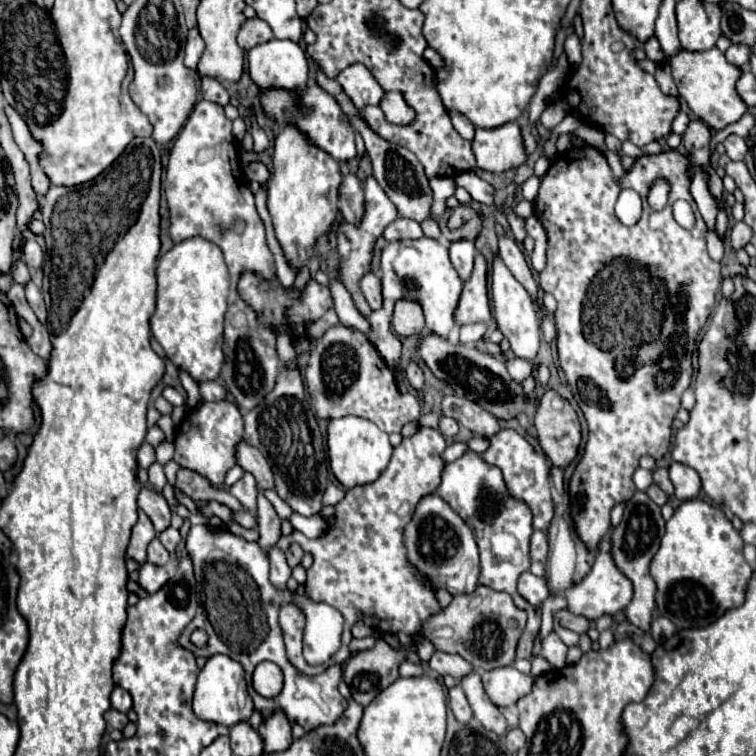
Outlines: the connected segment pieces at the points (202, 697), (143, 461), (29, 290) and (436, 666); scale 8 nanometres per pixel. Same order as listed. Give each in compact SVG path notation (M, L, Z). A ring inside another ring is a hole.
M213 655L207 665L201 669L197 677L197 689L193 697L193 711L203 721L213 721L221 725L235 725L237 721L243 721L251 717L254 712L254 704L248 693L248 684L244 679L243 665L227 655Z
M143 443L143 445L139 447L139 451L137 451L137 461L139 461L141 467L147 469L147 467L155 461L155 449L153 449L149 443Z
M27 283L27 285L25 285L25 293L27 293L27 303L29 303L31 309L35 311L37 319L39 319L41 323L45 323L45 321L47 321L47 309L45 309L41 291L39 291L33 283Z
M435 651L431 655L429 667L439 675L453 675L455 679L461 679L465 673L473 671L473 665L469 665L461 655L451 655L443 651Z

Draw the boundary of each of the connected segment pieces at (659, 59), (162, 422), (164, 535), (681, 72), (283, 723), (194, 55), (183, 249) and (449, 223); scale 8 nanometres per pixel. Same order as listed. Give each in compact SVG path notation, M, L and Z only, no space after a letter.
M655 35L645 43L645 53L647 53L647 57L649 57L651 61L655 61L655 63L663 63L663 61L665 61L665 53L661 51L661 45L659 45L659 41L657 41Z
M161 415L161 419L157 421L157 425L161 427L161 431L165 433L165 437L167 437L169 441L175 439L175 423L173 423L173 419L171 419L169 415Z
M167 527L165 531L159 533L159 539L161 539L161 543L165 545L165 549L169 549L169 553L175 555L175 547L177 547L177 543L179 543L179 531L173 529L173 527Z
M717 47L707 51L681 49L677 55L669 57L667 63L671 67L673 81L679 89L679 97L685 99L689 109L709 127L719 131L739 121L747 111L747 105L741 101L741 97L735 91L735 81L741 75L741 69L737 69L735 65L729 65L729 61L725 61L725 55Z
M275 711L273 715L265 717L259 727L259 733L265 741L265 753L285 751L293 741L291 723L283 711Z
M189 29L187 47L185 47L185 65L187 65L189 69L195 69L195 67L197 67L203 49L205 49L205 43L203 43L199 31L197 31L197 29Z
M191 237L177 243L169 249L157 265L157 307L151 317L151 331L155 339L165 349L165 355L171 363L187 371L197 383L213 381L219 377L223 365L223 327L225 327L225 313L227 313L227 293L229 293L229 273L223 261L221 249L203 237Z
M457 205L439 219L439 229L445 239L475 239L481 231L481 217L469 205Z

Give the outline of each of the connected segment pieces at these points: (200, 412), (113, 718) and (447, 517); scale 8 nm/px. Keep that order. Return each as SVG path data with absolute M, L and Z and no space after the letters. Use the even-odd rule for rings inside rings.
M203 401L179 425L177 439L175 439L175 461L181 467L201 473L213 485L221 485L225 479L225 473L237 463L233 457L233 445L241 437L243 437L243 419L241 419L241 413L235 403L231 403L231 401L219 401L219 403Z
M109 709L109 711L105 713L105 721L107 721L113 729L119 729L119 731L129 723L127 715L125 715L125 713L117 713L117 709Z
M437 493L421 499L411 523L405 527L405 547L409 549L409 561L429 577L429 585L435 589L447 589L451 595L477 589L481 561L473 531Z

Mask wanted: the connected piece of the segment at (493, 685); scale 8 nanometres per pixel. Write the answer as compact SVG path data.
M501 667L485 671L483 675L485 693L497 707L511 707L521 697L531 693L533 677L517 671L515 667Z

